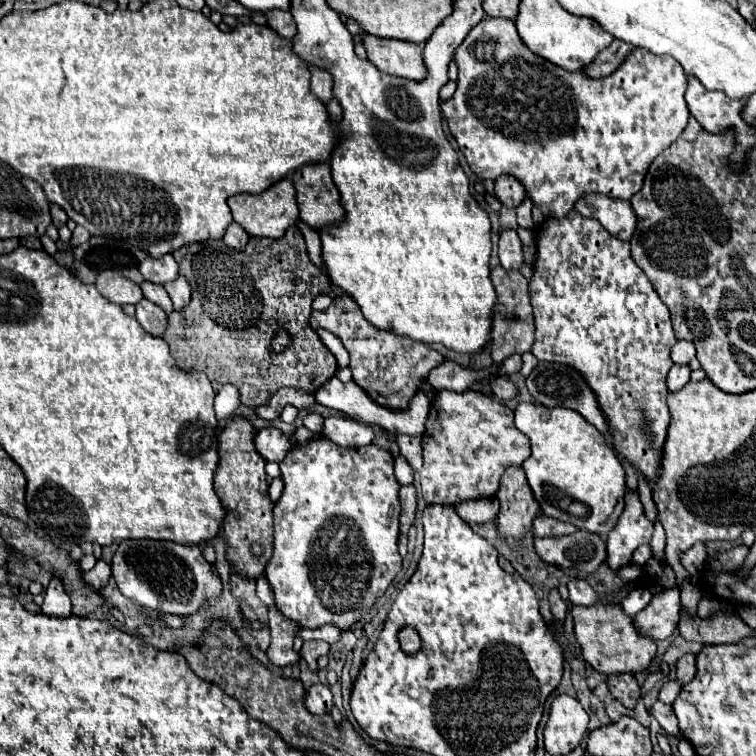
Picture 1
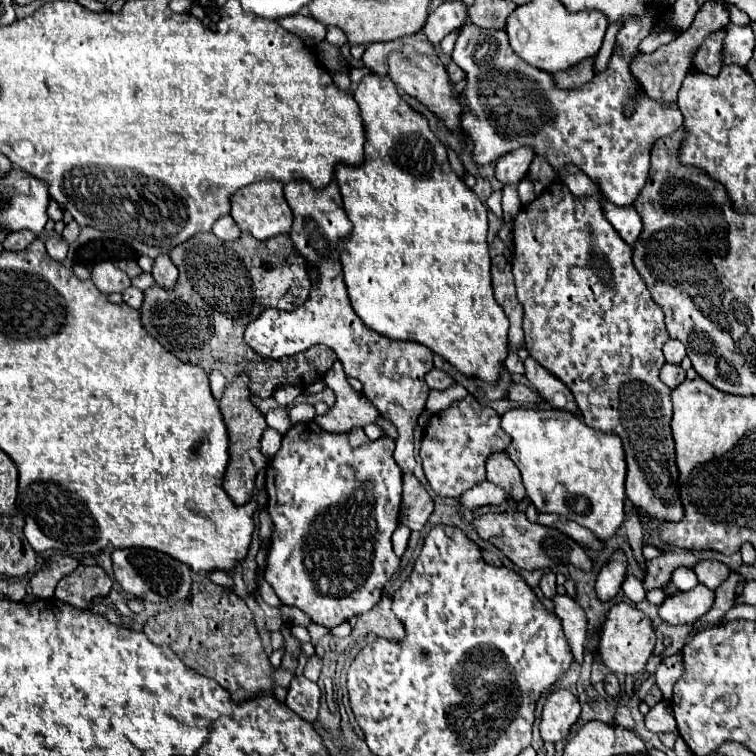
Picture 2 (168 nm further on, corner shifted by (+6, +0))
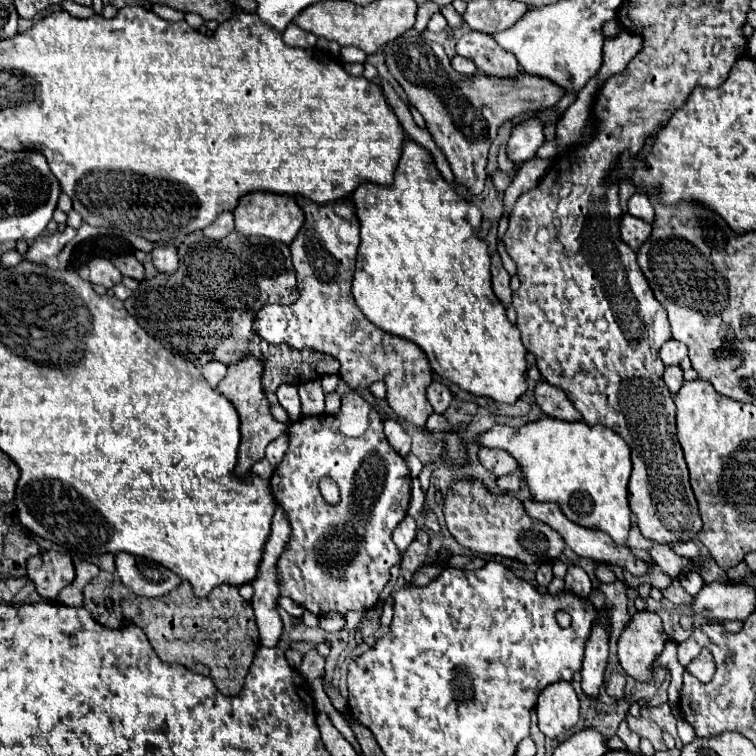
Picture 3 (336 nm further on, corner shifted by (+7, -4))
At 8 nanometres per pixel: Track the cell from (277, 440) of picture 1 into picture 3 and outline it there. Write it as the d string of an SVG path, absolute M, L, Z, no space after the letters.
M282 434L282 436L278 436L276 440L272 440L268 444L268 448L266 448L266 460L276 468L282 462L282 458L286 456L286 450L288 450L288 436Z

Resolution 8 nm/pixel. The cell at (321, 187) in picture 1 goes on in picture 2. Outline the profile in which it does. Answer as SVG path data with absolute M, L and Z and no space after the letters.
M293 180L285 184L285 198L293 210L291 240L307 262L321 268L321 284L313 286L307 302L293 312L281 312L277 308L261 312L261 316L247 326L245 342L259 356L271 360L305 352L315 344L329 346L341 360L345 374L357 378L363 384L363 396L375 404L381 416L397 426L399 438L395 448L395 462L403 472L413 472L413 428L419 414L425 410L429 386L425 384L423 376L433 368L433 352L417 342L401 342L379 336L353 312L337 254L339 240L351 232L351 220L343 210L337 182L333 180L325 188L317 190L307 180Z

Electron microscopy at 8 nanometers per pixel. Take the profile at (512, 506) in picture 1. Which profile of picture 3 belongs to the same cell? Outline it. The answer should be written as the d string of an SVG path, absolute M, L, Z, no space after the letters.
M480 448L478 460L486 470L494 472L496 476L512 474L518 468L518 462L512 458L512 454L500 448Z

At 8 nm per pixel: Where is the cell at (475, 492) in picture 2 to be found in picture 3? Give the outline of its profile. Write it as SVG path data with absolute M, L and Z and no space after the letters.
M520 468L516 472L509 475L504 475L497 479L497 485L504 490L504 492L516 492L520 487L522 480L522 471Z

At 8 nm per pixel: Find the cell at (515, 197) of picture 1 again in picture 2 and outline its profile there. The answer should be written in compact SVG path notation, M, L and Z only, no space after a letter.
M519 148L517 152L503 156L503 160L497 160L495 178L503 186L509 186L509 184L517 186L521 182L521 178L527 174L531 160L533 160L533 152L529 152L529 148Z

